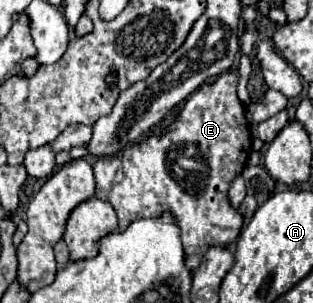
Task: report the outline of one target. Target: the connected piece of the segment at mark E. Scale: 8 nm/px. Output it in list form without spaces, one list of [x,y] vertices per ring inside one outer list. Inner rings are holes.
[[[238,72],[220,74],[214,82],[202,84],[198,90],[194,90],[188,96],[184,108],[180,110],[176,122],[172,124],[168,132],[164,132],[162,136],[150,136],[138,144],[132,144],[120,156],[96,158],[96,164],[94,164],[96,196],[114,206],[120,220],[118,228],[124,230],[132,220],[156,218],[164,210],[170,210],[176,216],[178,226],[182,230],[180,236],[182,236],[184,252],[188,258],[188,266],[192,266],[192,270],[198,268],[200,260],[204,258],[210,246],[232,244],[238,238],[244,224],[242,214],[228,204],[230,184],[238,174],[244,172],[248,156],[252,152],[252,130],[246,118],[246,108],[236,96],[236,88],[238,88]],[[118,168],[124,170],[124,180],[114,186],[112,180]]]

